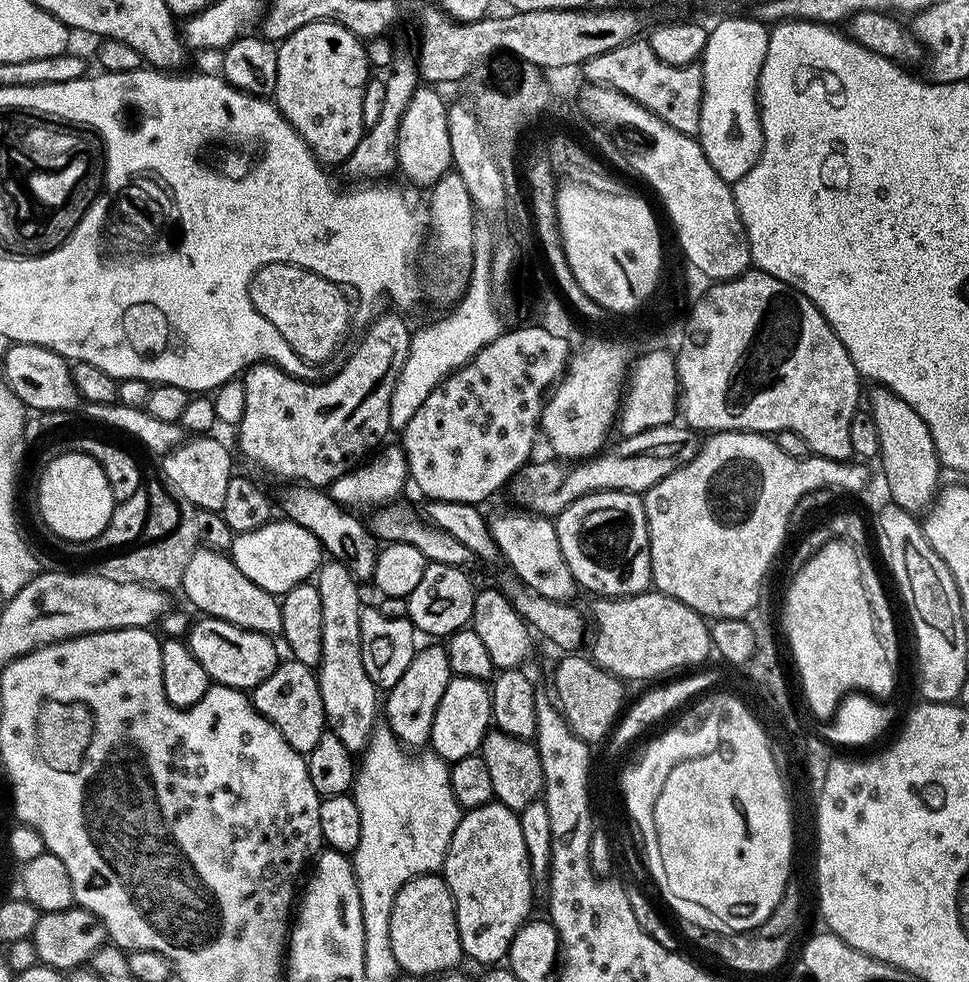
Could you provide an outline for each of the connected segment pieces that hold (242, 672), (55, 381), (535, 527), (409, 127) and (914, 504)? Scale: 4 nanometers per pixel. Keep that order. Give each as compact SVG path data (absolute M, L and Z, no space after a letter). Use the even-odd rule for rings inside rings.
M204 616L191 625L186 635L188 648L198 658L202 670L206 670L212 684L221 684L241 690L257 688L266 682L282 663L282 655L276 649L277 641L261 632L251 632L213 616Z
M13 343L4 356L3 375L9 389L24 403L24 407L33 413L46 411L68 411L79 409L82 401L72 381L72 369L69 361L54 350L37 344Z
M515 510L516 512L504 512L501 516L491 517L490 529L492 538L496 543L503 563L508 563L511 571L520 579L525 588L530 588L542 598L550 598L561 602L571 601L572 591L577 591L578 585L572 579L570 568L566 566L566 558L562 558L562 550L558 542L556 525L549 517L538 516L527 510Z
M432 86L417 87L402 116L397 136L397 162L412 182L429 180L435 182L453 167L450 130L448 129L448 110L446 100L439 96Z
M883 386L873 387L872 397L867 397L866 404L872 407L872 424L877 438L877 446L879 448L878 463L884 471L884 480L888 483L888 492L891 503L897 504L902 510L913 514L923 514L932 507L941 487L940 472L942 473L942 465L940 459L936 456L936 447L932 441L928 427L922 418L918 418L918 414L910 406L906 406L906 402L902 402L902 398L898 398L892 391Z

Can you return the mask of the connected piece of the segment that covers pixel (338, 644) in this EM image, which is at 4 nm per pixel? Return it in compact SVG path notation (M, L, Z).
M338 560L321 563L314 580L318 594L322 596L322 658L316 672L316 681L322 690L322 704L327 731L342 738L353 754L363 753L368 739L377 727L378 689L362 666L360 645L361 585Z

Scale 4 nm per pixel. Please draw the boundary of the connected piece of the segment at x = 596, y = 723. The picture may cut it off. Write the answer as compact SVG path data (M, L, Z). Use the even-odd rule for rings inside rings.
M564 654L556 664L552 684L556 687L555 703L564 714L564 720L589 746L596 746L599 740L607 741L626 708L624 702L625 681L602 670L584 654Z

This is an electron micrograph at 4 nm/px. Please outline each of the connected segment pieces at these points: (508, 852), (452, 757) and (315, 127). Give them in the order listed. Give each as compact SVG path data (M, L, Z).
M495 802L467 809L454 830L442 875L456 903L458 938L465 957L483 966L499 965L514 934L533 915L534 881L519 815Z
M456 676L449 684L442 702L438 702L438 710L434 714L430 730L431 751L449 762L477 755L491 724L492 693L489 685L469 676Z
M319 20L302 26L302 30L294 30L294 34L279 41L276 48L276 109L287 118L292 129L302 137L308 144L308 149L325 166L343 165L354 154L355 148L365 136L362 98L370 73L368 56L363 47L365 48L365 45L354 33L347 32L335 20Z

